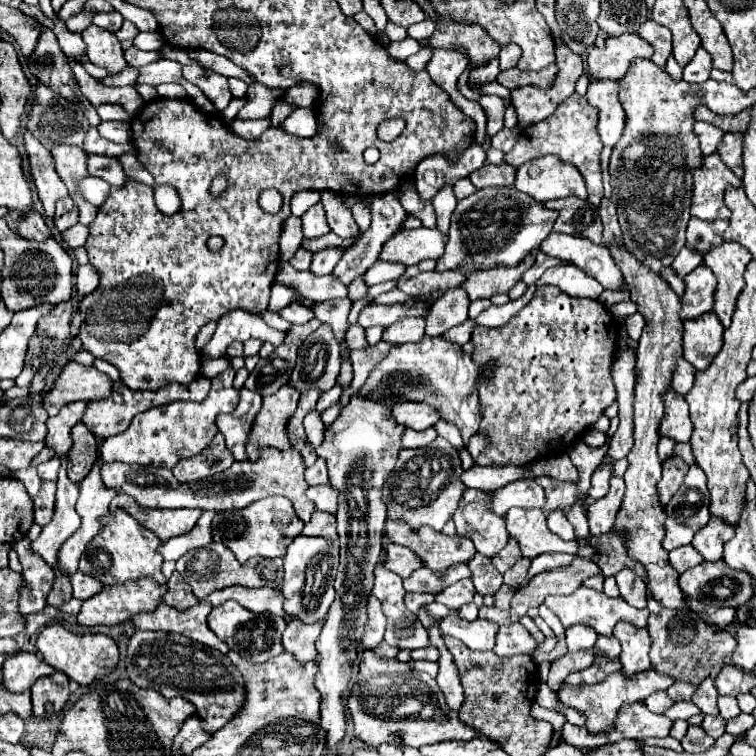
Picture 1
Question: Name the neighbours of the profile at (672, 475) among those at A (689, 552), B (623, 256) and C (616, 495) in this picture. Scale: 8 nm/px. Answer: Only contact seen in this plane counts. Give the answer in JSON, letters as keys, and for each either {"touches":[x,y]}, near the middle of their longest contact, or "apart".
{"A":"apart","B":{"touches":[655,486]},"C":"apart"}

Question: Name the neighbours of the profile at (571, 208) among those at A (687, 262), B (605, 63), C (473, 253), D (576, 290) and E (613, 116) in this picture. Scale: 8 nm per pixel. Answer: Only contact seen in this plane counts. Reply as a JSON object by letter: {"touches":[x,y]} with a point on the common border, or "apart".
{"A":"apart","B":"apart","C":{"touches":[556,213]},"D":"apart","E":"apart"}

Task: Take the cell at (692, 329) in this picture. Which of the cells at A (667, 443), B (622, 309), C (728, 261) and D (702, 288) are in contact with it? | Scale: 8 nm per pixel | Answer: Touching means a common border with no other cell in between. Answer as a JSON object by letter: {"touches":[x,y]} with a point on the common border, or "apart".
{"A":"apart","B":"apart","C":{"touches":[718,319]},"D":{"touches":[698,317]}}

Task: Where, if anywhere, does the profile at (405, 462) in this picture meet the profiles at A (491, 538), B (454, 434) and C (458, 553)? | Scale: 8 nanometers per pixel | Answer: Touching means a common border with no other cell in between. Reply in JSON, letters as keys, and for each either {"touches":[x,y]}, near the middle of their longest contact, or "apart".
{"A":{"touches":[459,503]},"B":{"touches":[448,442]},"C":{"touches":[411,526]}}

